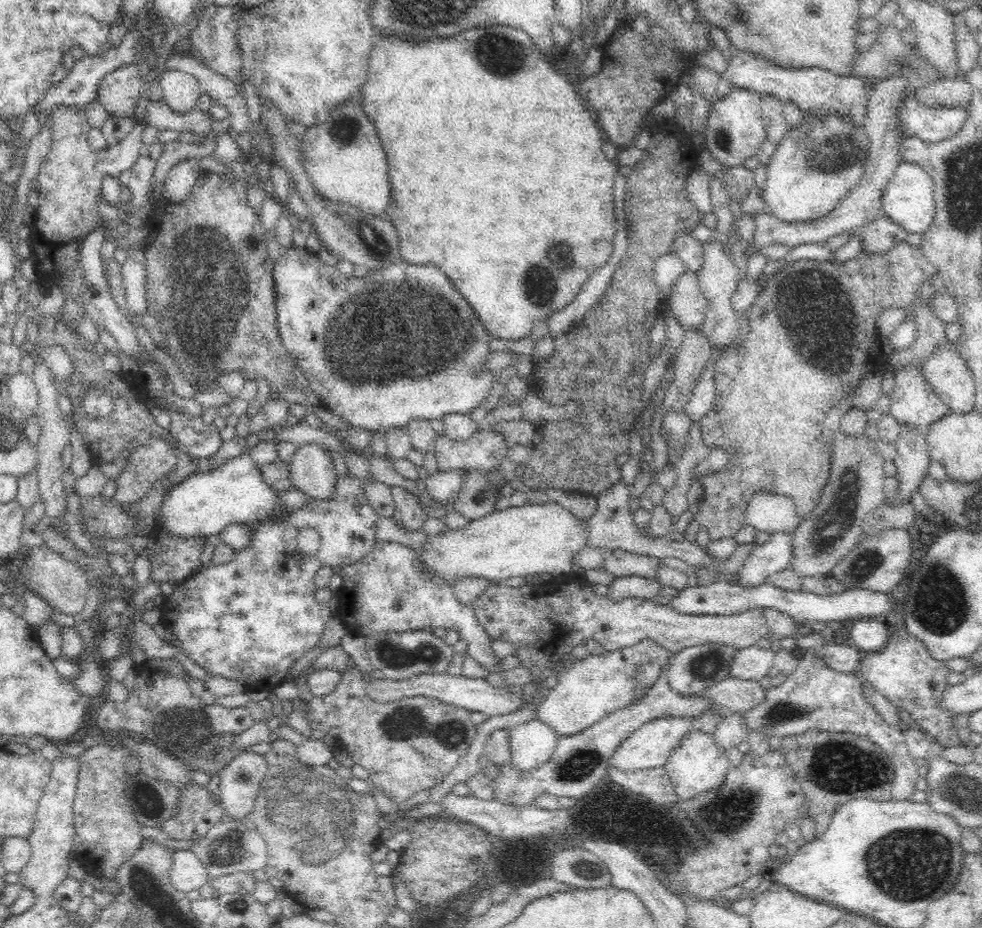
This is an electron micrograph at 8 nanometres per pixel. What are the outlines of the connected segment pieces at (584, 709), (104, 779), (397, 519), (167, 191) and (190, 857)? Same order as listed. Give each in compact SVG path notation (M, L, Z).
M645 638L638 644L600 655L576 660L557 679L548 696L543 695L537 717L560 736L584 732L618 709L634 704L661 678L662 670L671 662L672 653L655 640Z
M96 745L85 750L78 760L80 784L78 784L78 792L74 800L74 854L81 860L82 866L90 876L105 883L117 878L119 868L131 859L143 844L142 826L135 820L133 809L125 794L127 779L136 775L141 769L137 758L131 756L130 751L124 747Z
M391 487L395 504L392 520L400 531L415 533L422 531L424 522L428 520L428 512L420 504L417 495L402 487Z
M186 159L168 173L164 181L163 195L170 203L181 203L189 197L202 174L201 163Z
M191 849L179 850L171 863L170 880L172 884L184 893L199 890L204 885L210 885L212 878L208 876L207 870L199 858Z

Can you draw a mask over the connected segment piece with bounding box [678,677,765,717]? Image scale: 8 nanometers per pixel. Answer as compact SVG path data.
M728 677L693 694L679 694L681 697L698 697L716 704L729 717L732 713L743 713L764 702L765 690L756 681Z

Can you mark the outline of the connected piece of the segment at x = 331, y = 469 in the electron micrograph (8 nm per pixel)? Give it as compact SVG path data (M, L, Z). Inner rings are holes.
M319 444L297 447L288 463L291 483L316 500L333 499L340 480L333 460L333 454Z

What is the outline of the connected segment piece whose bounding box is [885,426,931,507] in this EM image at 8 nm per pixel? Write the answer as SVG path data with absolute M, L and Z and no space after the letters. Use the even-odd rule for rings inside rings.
M901 426L900 437L896 441L897 455L893 462L897 468L896 496L885 502L890 507L901 507L912 502L912 496L919 492L922 479L928 475L931 456L928 443L918 432Z

